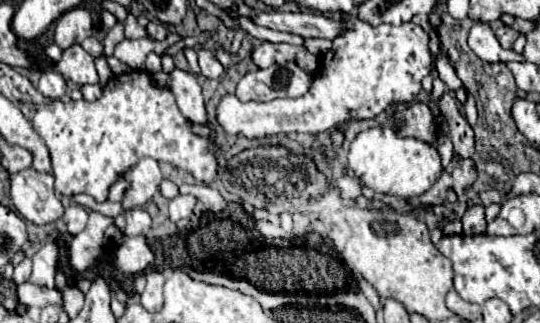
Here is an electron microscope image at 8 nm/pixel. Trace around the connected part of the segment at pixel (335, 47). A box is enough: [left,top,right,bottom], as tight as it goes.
[216,19,432,137]

